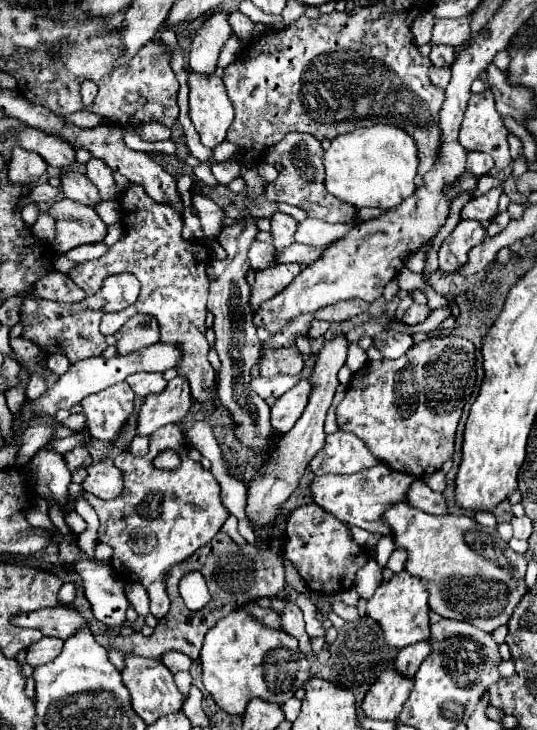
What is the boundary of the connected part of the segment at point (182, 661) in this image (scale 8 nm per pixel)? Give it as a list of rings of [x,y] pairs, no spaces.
[[[177,651],[165,653],[161,661],[163,661],[173,673],[177,673],[177,671],[185,671],[185,669],[191,667],[191,659],[189,659],[187,655],[183,655],[183,653],[177,653]]]

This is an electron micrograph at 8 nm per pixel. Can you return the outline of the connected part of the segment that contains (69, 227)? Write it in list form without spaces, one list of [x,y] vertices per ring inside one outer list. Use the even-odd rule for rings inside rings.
[[[61,199],[55,201],[47,213],[55,219],[55,239],[51,245],[59,253],[77,245],[99,243],[107,233],[107,225],[89,205]]]

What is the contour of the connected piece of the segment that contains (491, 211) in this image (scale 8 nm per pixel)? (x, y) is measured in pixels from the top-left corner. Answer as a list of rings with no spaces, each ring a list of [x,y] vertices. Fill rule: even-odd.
[[[501,179],[501,185],[493,187],[491,191],[487,191],[485,195],[477,197],[477,199],[471,199],[463,211],[461,211],[461,219],[475,219],[475,221],[491,221],[495,219],[497,215],[497,203],[499,203],[499,197],[503,193],[503,187],[505,187],[505,181],[507,179]]]

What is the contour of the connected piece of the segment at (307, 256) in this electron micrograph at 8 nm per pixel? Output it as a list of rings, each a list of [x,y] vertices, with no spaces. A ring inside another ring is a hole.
[[[291,243],[291,247],[287,247],[277,261],[279,263],[299,263],[299,265],[311,265],[315,263],[315,259],[319,259],[321,249],[317,247],[309,247],[309,245],[301,245],[301,243]]]

